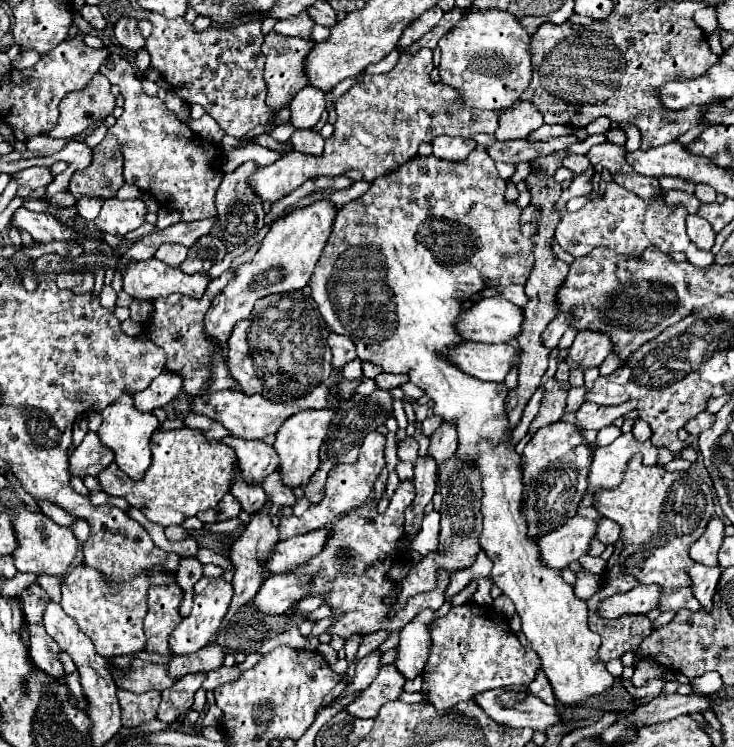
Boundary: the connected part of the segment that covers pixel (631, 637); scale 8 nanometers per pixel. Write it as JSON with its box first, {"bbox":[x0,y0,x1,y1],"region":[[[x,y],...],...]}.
{"bbox":[589,612,651,662],"region":[[[589,612],[589,628],[601,636],[599,658],[603,662],[621,658],[625,652],[637,650],[639,644],[649,636],[651,622],[647,616],[621,616],[619,620],[597,618]]]}

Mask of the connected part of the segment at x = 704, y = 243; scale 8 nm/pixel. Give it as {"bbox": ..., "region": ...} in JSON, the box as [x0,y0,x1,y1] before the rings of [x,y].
{"bbox":[687,216,715,250],"region":[[[687,216],[687,234],[701,250],[711,250],[715,244],[715,232],[711,224],[699,216]]]}

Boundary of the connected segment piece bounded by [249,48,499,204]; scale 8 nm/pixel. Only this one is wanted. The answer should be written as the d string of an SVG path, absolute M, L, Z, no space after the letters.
M421 48L417 54L401 54L395 68L387 74L369 76L363 74L337 102L337 122L333 136L325 142L323 156L303 156L301 152L289 152L275 164L257 168L249 178L249 186L261 202L275 204L289 196L305 180L317 176L339 176L355 168L363 172L365 182L373 182L385 172L415 158L421 142L431 142L439 134L469 138L481 132L495 132L499 112L459 110L449 114L447 108L459 98L453 88L445 84L433 84L429 74L433 70L433 52Z

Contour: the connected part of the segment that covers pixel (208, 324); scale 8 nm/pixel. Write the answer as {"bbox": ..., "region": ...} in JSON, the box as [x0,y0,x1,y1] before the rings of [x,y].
{"bbox":[203,200,337,350],"region":[[[321,200],[309,208],[295,210],[287,218],[275,220],[271,224],[255,258],[237,268],[235,278],[223,288],[221,294],[217,294],[213,298],[211,308],[205,314],[203,330],[217,348],[223,350],[227,346],[231,328],[235,328],[235,324],[239,320],[243,320],[251,314],[253,304],[259,298],[265,298],[271,294],[283,294],[283,292],[291,292],[291,290],[301,290],[307,286],[307,282],[315,270],[315,264],[329,240],[335,214],[337,214],[335,204]]]}

